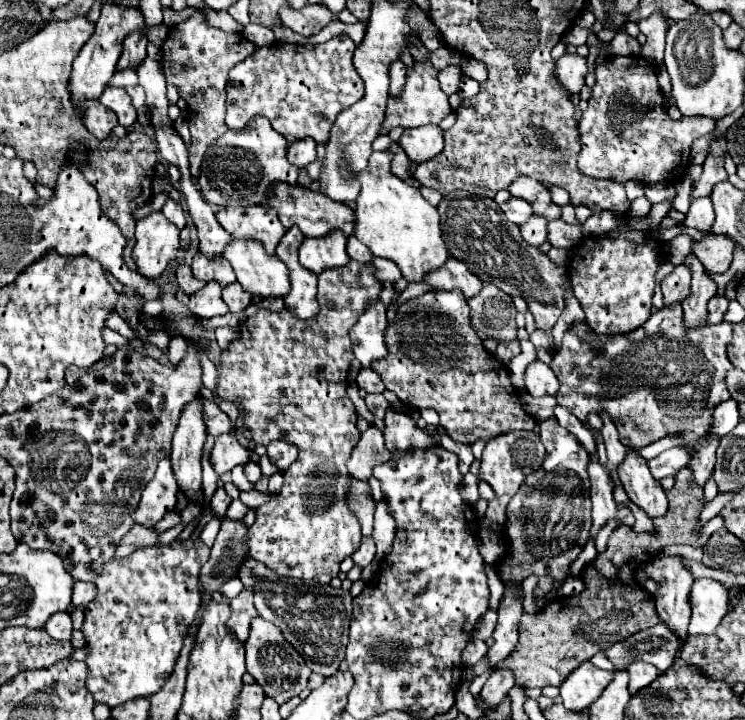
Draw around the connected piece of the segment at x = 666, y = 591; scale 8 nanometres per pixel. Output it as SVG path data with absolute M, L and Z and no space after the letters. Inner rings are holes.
M683 556L655 558L641 566L641 570L645 570L647 576L659 584L655 592L659 618L687 640L687 624L691 616L689 594L695 578L691 570L683 564Z

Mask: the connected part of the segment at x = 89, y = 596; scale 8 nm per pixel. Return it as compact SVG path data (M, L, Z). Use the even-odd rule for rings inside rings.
M75 582L73 586L73 604L75 606L87 606L91 600L95 600L95 584L87 584L87 582Z

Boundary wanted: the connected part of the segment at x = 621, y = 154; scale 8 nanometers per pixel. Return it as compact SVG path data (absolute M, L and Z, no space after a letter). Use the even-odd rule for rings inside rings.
M609 56L597 66L597 82L593 86L593 96L583 120L579 122L581 134L581 154L579 170L591 178L609 178L615 182L641 182L641 184L677 184L689 168L689 152L693 140L711 134L715 130L715 120L701 116L681 116L673 120L663 106L663 94L659 92L659 82L655 68L647 64L641 56Z

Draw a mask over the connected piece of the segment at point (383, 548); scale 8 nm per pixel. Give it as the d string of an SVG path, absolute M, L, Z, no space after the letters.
M381 498L381 502L377 502L375 530L373 530L373 538L377 544L377 560L385 558L391 552L395 532L397 532L397 524L389 512L389 502L387 502L387 498Z

